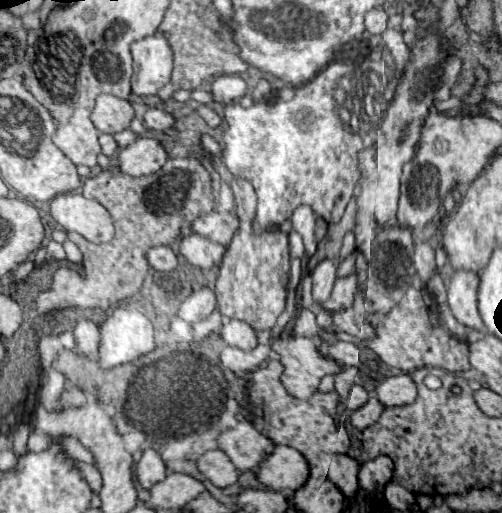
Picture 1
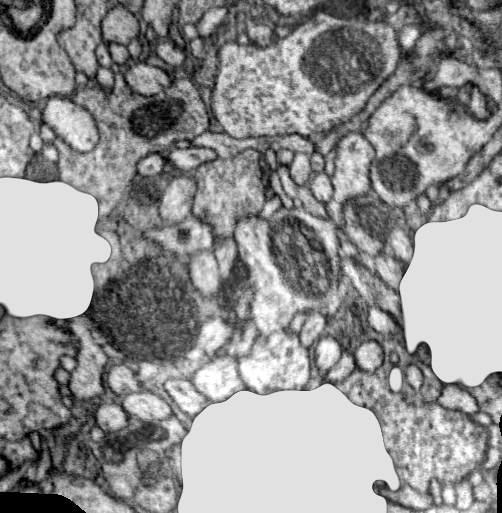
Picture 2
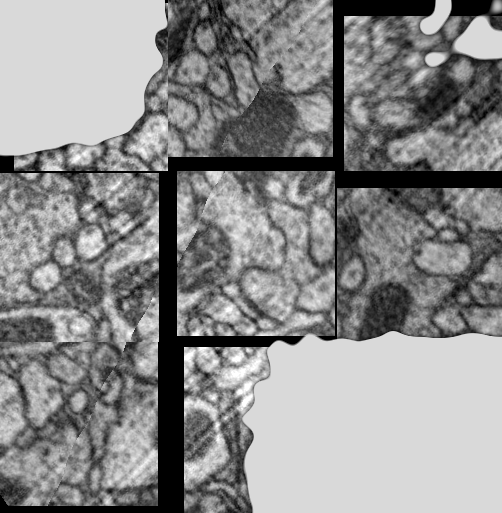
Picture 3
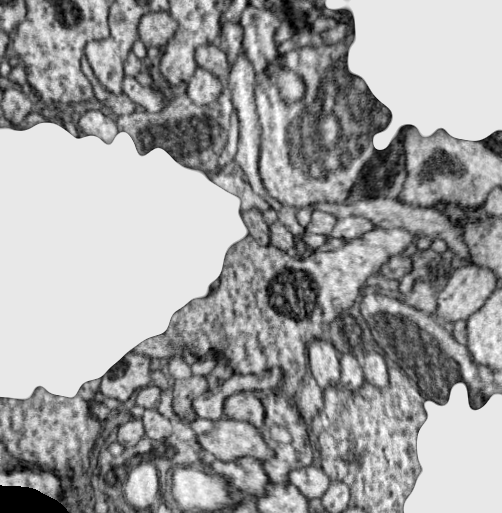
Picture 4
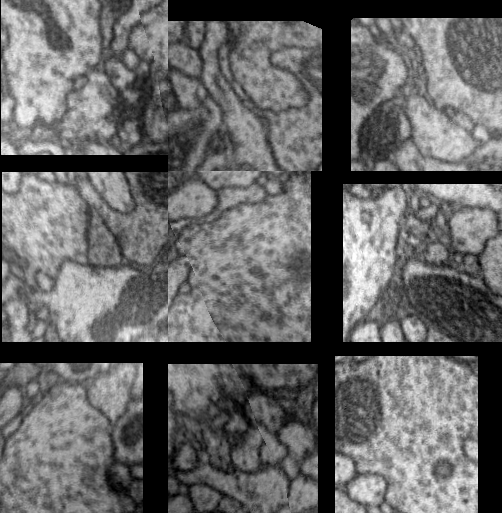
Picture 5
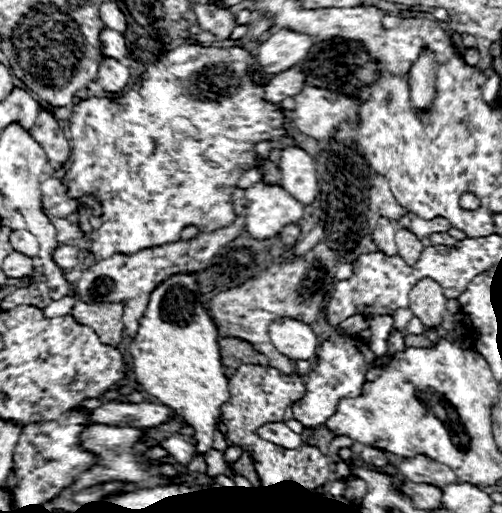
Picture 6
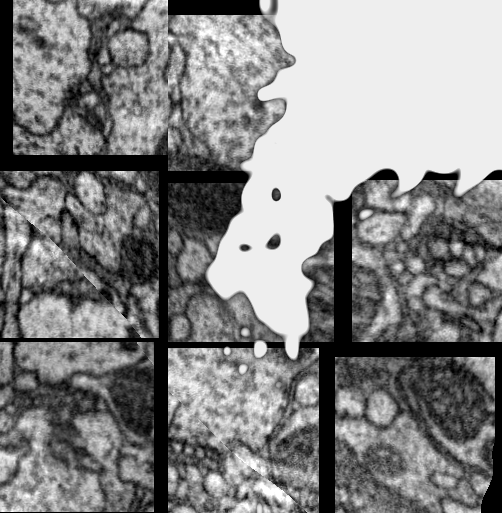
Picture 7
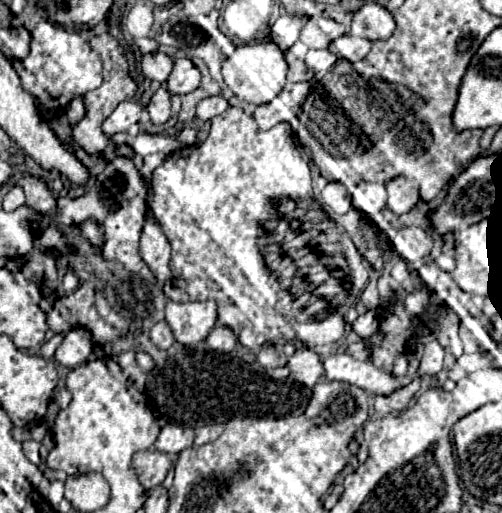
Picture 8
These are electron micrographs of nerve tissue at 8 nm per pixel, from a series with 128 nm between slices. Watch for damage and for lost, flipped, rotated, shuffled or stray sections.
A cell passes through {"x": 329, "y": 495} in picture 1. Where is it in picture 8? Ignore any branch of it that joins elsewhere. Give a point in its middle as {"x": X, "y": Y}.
{"x": 317, "y": 33}

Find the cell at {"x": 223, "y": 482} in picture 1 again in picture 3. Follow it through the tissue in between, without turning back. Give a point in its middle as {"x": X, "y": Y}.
{"x": 182, "y": 115}

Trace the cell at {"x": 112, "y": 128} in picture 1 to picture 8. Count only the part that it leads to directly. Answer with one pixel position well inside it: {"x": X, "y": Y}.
{"x": 88, "y": 491}

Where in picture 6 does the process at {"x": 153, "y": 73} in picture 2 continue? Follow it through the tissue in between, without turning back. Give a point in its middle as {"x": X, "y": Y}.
{"x": 384, "y": 235}

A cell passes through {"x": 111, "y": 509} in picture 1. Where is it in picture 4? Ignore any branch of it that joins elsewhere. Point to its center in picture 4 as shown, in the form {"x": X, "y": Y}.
{"x": 127, "y": 373}

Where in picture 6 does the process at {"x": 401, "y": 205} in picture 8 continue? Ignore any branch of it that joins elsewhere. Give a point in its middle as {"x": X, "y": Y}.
{"x": 112, "y": 14}

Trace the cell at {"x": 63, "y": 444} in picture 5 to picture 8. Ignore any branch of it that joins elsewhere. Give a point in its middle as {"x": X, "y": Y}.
{"x": 59, "y": 65}

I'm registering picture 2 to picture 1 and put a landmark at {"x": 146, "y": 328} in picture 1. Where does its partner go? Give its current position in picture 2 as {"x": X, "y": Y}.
{"x": 116, "y": 240}

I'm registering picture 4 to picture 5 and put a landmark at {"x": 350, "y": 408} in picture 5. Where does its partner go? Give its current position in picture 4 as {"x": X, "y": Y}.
{"x": 349, "y": 440}

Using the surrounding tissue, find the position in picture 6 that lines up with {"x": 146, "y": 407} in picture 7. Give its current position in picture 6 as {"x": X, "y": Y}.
{"x": 121, "y": 280}

